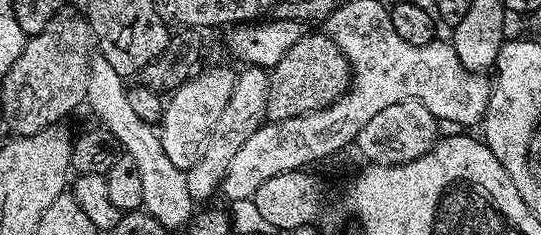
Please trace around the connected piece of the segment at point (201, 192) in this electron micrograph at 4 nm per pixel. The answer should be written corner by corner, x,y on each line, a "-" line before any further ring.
246,66
237,71
235,89
231,89
231,101
227,101
223,114
219,116
209,144
203,149
199,161
195,161
193,168
185,172
187,193
191,193
195,201
209,199
221,191
221,182
225,180
225,174
235,158
235,153
239,153
239,149
243,149
243,141
247,141
247,137
251,137
251,133
255,133
255,129
259,129
261,124
266,122
268,88
269,71
266,68

